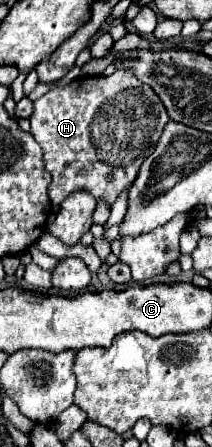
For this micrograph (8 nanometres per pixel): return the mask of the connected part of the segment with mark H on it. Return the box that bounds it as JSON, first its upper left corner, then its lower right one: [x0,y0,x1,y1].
[30,69,170,205]

